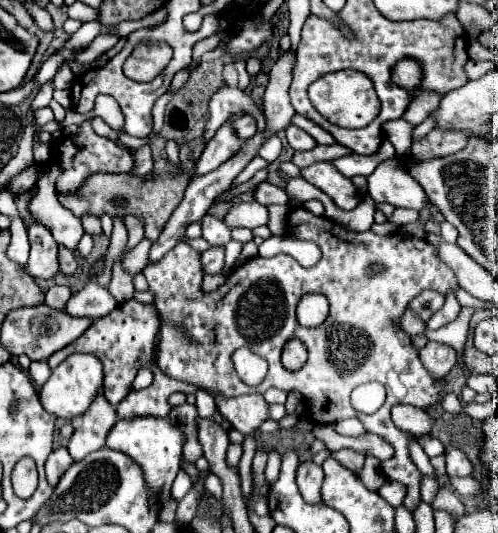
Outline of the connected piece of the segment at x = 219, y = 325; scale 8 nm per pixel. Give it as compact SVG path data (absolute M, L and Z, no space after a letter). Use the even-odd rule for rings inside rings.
M305 208L291 210L289 220L287 220L287 230L289 230L289 236L299 238L299 240L311 240L321 248L321 260L315 266L303 268L295 258L291 258L287 254L277 254L273 258L257 256L257 258L247 260L245 264L235 266L229 280L225 280L225 286L217 288L213 294L207 294L201 289L204 275L200 261L201 254L185 242L177 244L157 264L145 266L143 274L149 282L149 292L153 294L159 314L165 318L165 322L161 324L161 344L159 344L159 354L157 354L157 366L167 376L171 376L175 380L213 390L225 398L233 398L233 396L247 393L263 394L267 388L274 387L285 390L285 392L299 390L303 394L303 398L309 402L309 408L313 410L313 420L321 422L321 424L329 424L335 420L357 416L369 432L381 436L383 440L387 440L395 448L395 456L389 462L381 462L381 470L389 480L397 480L407 486L407 496L405 496L403 504L409 510L413 510L421 500L421 494L419 494L421 472L417 470L417 466L411 462L411 456L409 456L411 434L405 434L393 426L389 410L393 404L413 404L419 408L427 408L427 406L435 404L439 400L439 392L441 392L441 386L445 384L445 380L433 380L431 376L427 376L427 370L423 368L423 364L417 356L419 352L411 344L411 336L399 328L399 318L407 310L409 302L421 290L431 288L431 290L439 290L441 294L445 294L449 288L457 288L455 274L451 272L449 266L445 266L435 256L435 248L429 242L417 240L411 236L403 238L399 232L389 234L389 236L377 236L371 230L347 232L343 226L335 224L333 220L323 218L323 216L315 216ZM371 264L381 264L383 272L369 276ZM303 294L323 294L323 296L327 296L327 300L331 304L327 320L317 328L303 328L303 326L299 326L299 322L295 318L297 300ZM287 312L293 314L293 326L287 326L283 320L287 316ZM177 324L183 324L187 328L187 332L191 334L191 340L187 340L185 336L181 336L177 332L177 328L175 328ZM293 338L301 340L309 352L307 364L299 372L289 372L281 364L281 350ZM241 346L245 346L253 354L265 358L269 364L269 372L267 372L265 380L255 388L243 384L233 370L231 354ZM371 380L385 386L387 398L385 398L385 404L379 408L379 412L367 416L367 414L359 414L351 406L349 396L355 386L371 382Z

